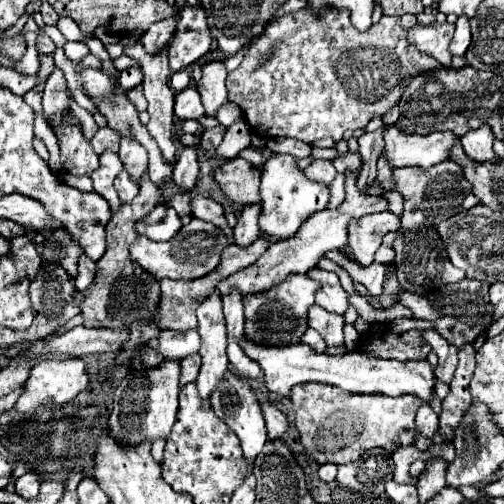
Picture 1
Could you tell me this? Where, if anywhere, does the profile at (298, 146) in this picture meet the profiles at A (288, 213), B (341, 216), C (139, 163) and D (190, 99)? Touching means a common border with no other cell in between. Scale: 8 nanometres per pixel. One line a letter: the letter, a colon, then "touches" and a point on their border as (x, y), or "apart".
A: touches (287, 153)
B: apart
C: apart
D: apart

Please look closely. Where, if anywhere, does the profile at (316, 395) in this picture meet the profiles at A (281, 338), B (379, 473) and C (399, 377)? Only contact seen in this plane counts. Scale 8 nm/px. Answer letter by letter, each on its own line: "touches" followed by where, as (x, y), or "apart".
A: apart
B: touches (364, 453)
C: touches (355, 392)

